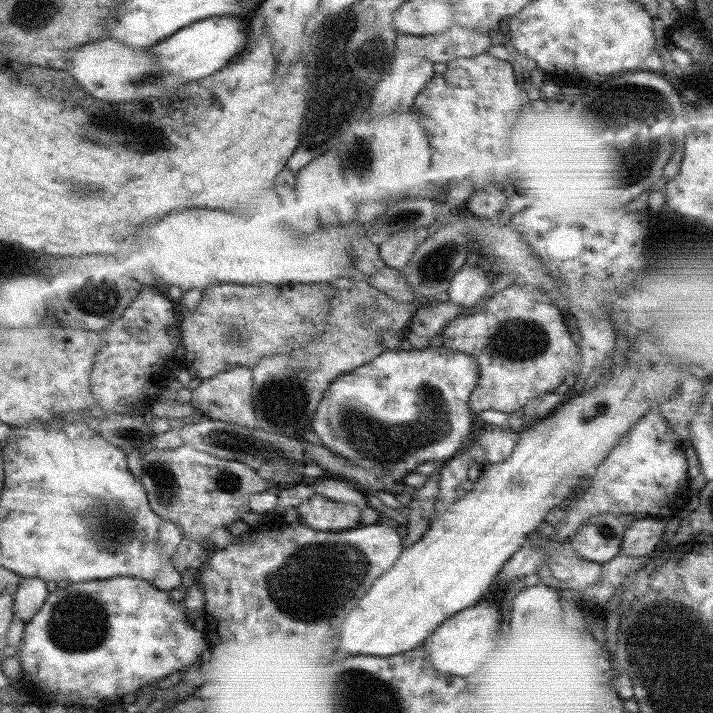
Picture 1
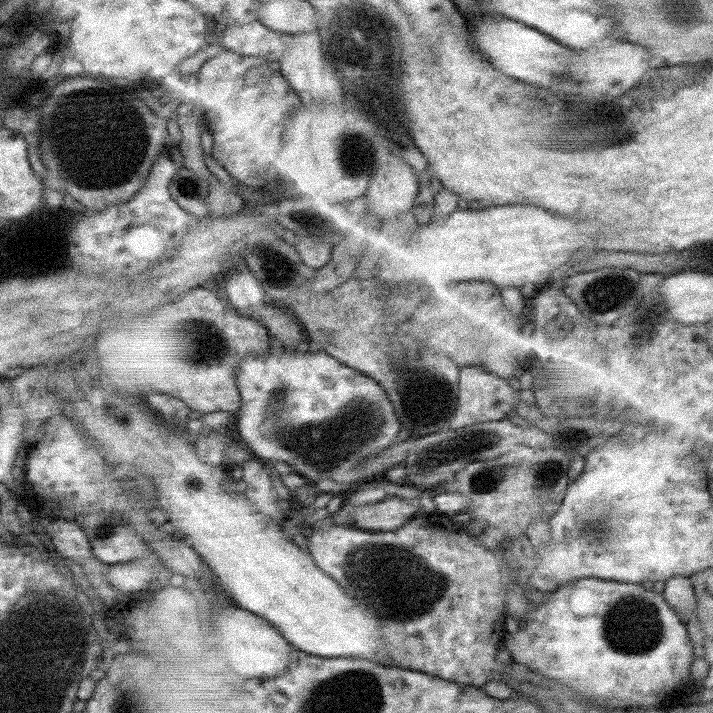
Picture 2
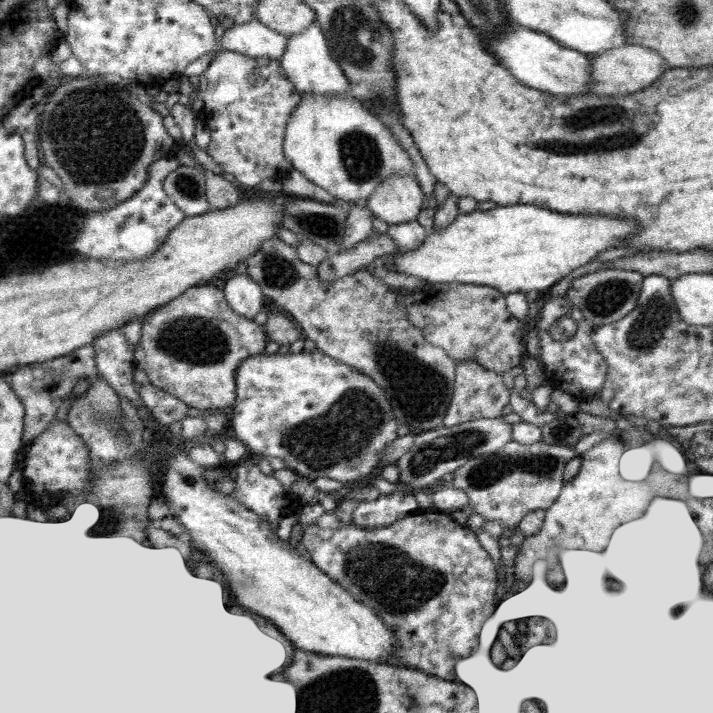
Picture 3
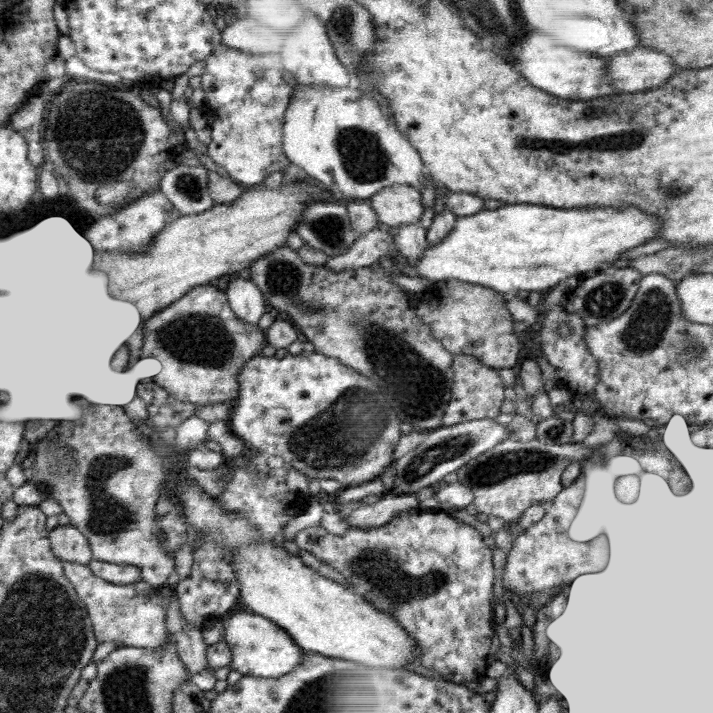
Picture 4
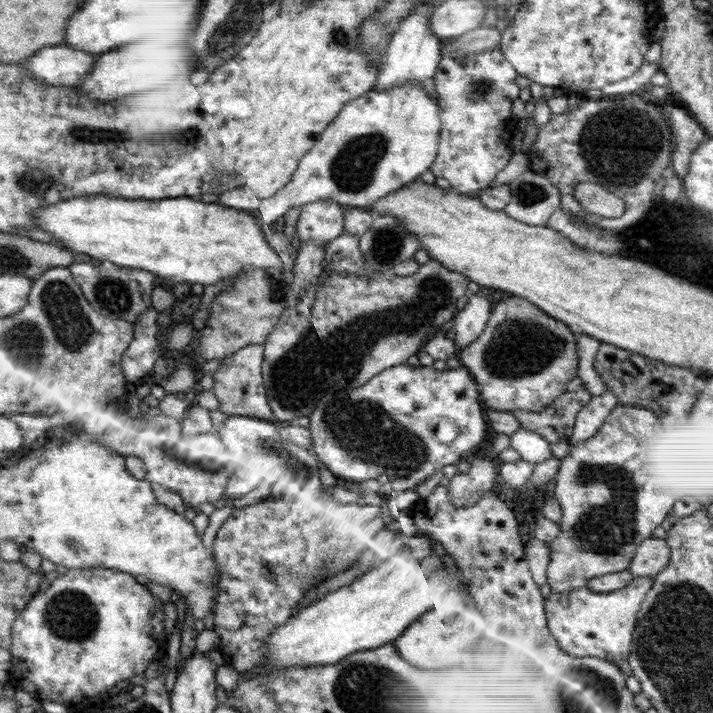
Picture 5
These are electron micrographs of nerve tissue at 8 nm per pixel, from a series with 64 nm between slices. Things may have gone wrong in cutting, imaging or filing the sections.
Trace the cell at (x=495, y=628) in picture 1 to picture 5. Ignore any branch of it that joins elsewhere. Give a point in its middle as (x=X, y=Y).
(x=436, y=640)

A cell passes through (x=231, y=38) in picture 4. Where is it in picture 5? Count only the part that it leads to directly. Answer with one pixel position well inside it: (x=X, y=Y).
(x=483, y=39)

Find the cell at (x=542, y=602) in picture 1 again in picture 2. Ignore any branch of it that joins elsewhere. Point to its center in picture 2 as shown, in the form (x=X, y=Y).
(x=176, y=613)

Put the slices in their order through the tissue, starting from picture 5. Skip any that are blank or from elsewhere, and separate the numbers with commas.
5, 4, 3, 2, 1

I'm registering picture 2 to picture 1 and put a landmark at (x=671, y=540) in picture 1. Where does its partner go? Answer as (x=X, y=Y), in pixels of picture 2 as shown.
(x=39, y=541)

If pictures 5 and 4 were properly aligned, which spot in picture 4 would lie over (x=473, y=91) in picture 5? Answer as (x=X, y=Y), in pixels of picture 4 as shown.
(x=247, y=80)

